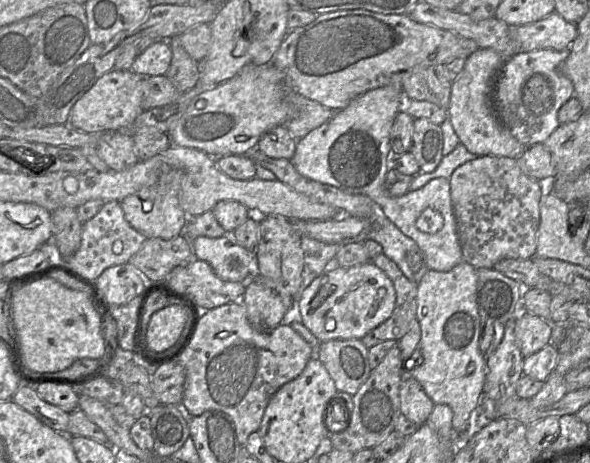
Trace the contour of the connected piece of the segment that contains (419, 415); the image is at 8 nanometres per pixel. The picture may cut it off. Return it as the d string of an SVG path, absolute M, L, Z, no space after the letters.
M412 377L402 381L399 398L401 414L418 426L428 420L435 405L421 384Z

